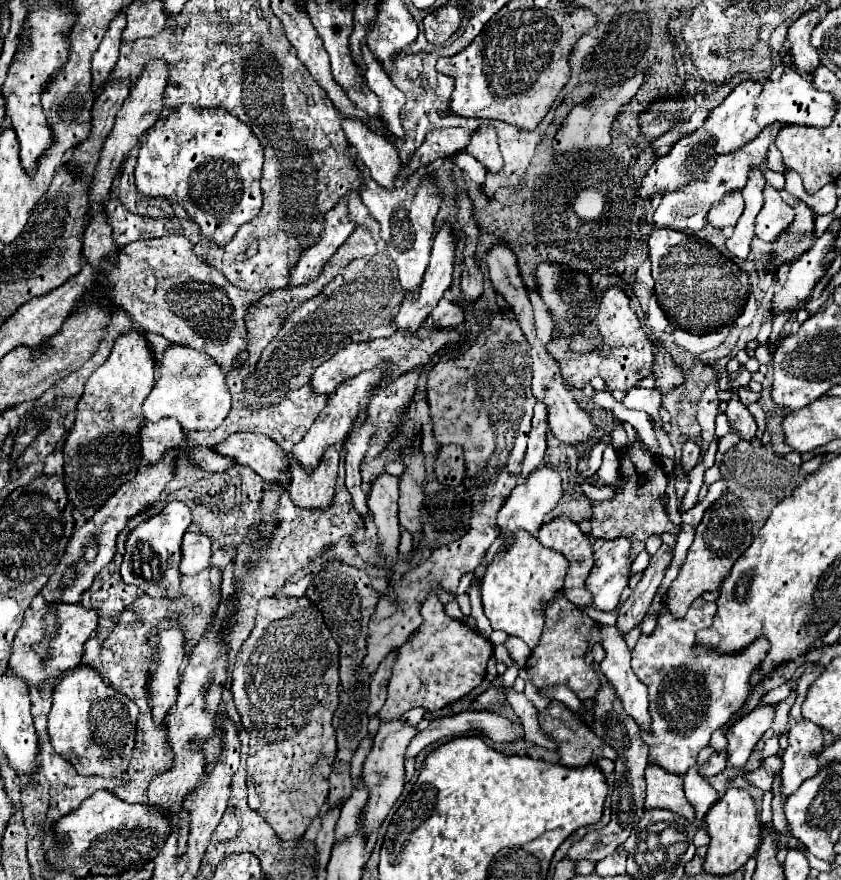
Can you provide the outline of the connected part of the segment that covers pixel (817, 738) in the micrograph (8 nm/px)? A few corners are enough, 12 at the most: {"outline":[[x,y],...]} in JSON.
{"outline":[[790,720],[782,788],[790,796],[818,774],[822,728]]}

